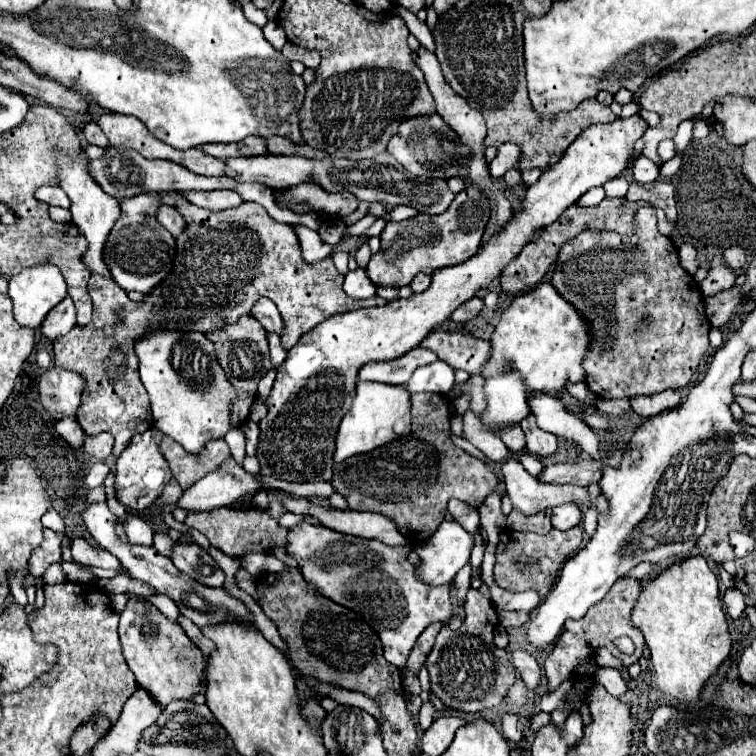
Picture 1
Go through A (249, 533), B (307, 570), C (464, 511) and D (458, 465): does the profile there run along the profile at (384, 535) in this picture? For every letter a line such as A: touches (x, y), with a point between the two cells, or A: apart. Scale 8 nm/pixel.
A: touches (282, 503)
B: touches (362, 537)
C: apart
D: touches (387, 517)

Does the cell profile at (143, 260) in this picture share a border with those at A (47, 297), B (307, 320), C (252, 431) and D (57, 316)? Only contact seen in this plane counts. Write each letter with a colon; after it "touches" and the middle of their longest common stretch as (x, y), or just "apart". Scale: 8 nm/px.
A: apart
B: touches (170, 271)
C: apart
D: apart

